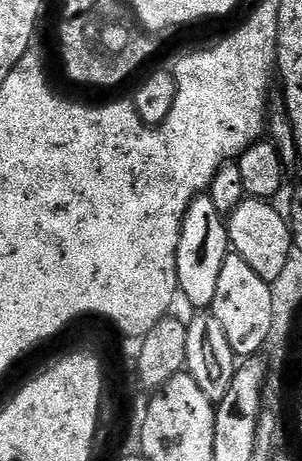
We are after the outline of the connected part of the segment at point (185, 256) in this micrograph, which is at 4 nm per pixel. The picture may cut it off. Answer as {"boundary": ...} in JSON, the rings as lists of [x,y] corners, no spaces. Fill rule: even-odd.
{"boundary":[[[209,194],[199,195],[192,201],[192,205],[188,205],[176,253],[176,269],[181,298],[186,298],[192,306],[198,307],[194,309],[209,309],[216,297],[220,269],[232,251],[226,225],[227,220],[216,209],[216,205],[212,205]]]}

